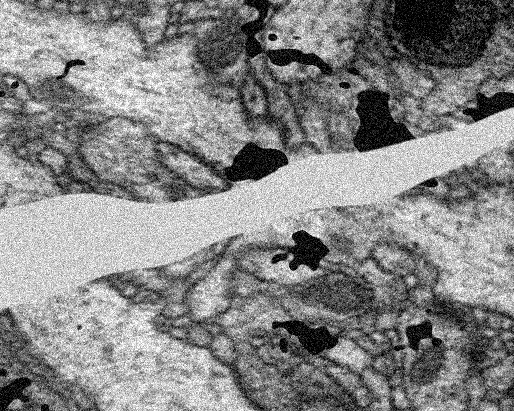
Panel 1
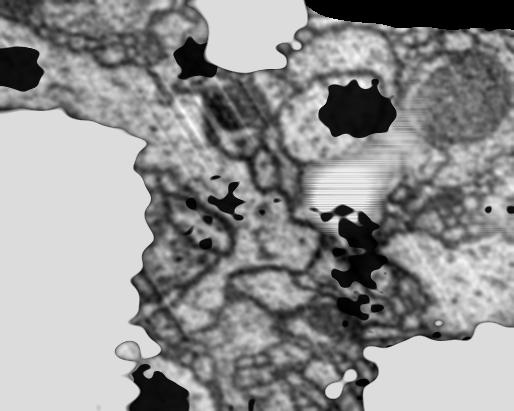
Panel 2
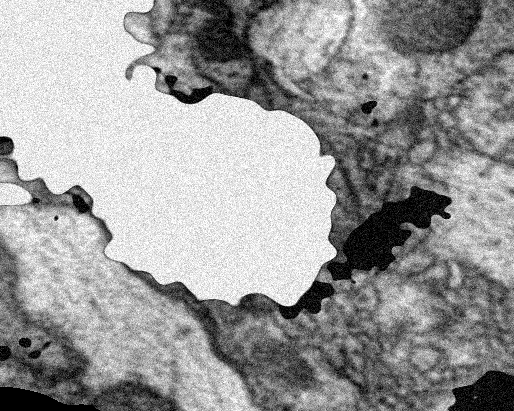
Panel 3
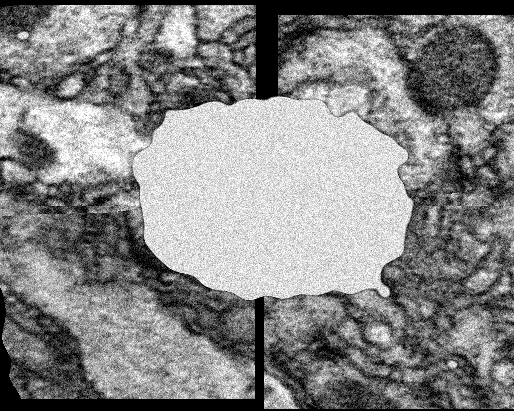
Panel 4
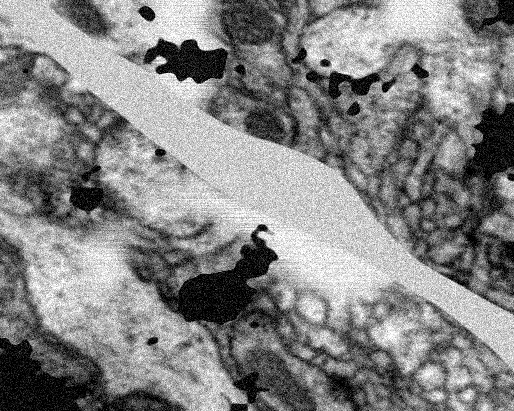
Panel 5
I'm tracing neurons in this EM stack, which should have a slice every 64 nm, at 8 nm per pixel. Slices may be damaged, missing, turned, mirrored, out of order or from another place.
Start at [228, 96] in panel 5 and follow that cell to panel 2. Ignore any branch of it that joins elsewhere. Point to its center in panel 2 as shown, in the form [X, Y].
[203, 228]

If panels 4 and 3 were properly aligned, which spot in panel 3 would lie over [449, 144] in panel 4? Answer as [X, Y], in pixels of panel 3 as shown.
[417, 85]

